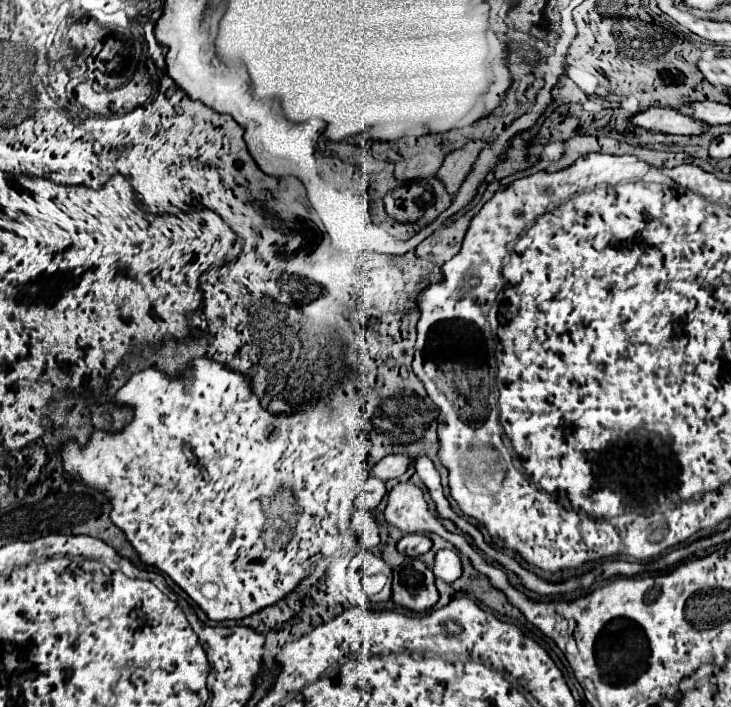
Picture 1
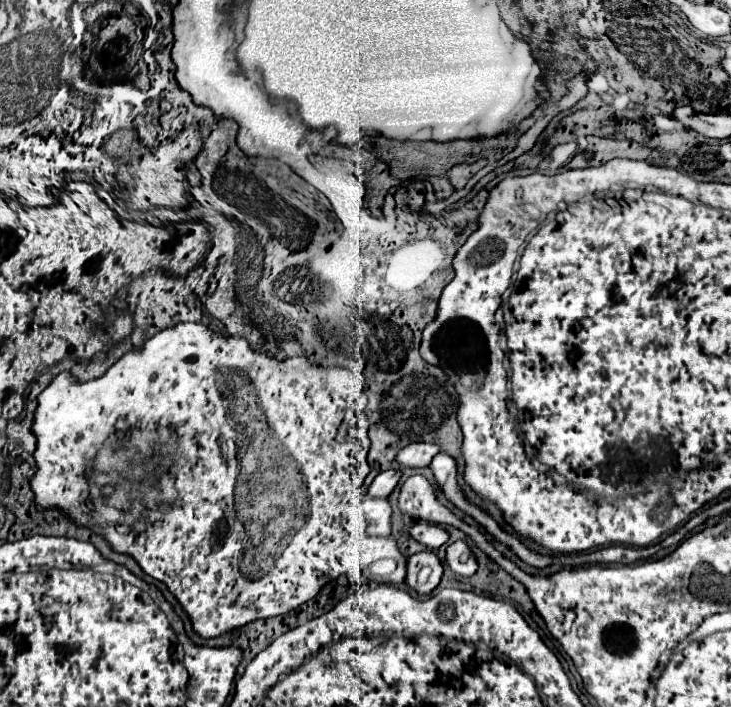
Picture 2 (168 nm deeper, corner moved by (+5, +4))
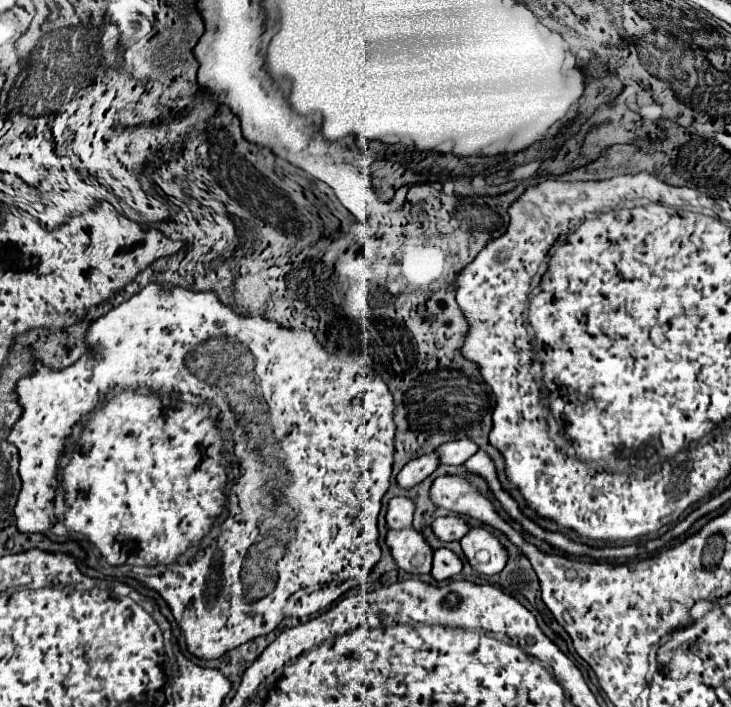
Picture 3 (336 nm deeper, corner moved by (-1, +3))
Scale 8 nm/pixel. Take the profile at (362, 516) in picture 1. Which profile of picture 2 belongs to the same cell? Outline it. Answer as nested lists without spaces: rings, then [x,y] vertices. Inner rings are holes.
[[[365,499],[367,535],[387,537],[391,535],[391,503],[387,499]]]

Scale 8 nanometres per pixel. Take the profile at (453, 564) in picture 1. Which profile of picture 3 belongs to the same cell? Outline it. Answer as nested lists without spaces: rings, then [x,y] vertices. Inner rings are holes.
[[[471,528],[461,538],[461,548],[471,568],[481,574],[497,574],[507,562],[505,548],[485,528]]]

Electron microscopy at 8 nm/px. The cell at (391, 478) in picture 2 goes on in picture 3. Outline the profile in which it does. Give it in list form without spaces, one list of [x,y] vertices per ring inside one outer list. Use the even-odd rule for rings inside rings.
[[[431,452],[431,454],[425,454],[421,458],[415,458],[413,462],[405,464],[401,468],[401,472],[397,474],[397,484],[403,488],[403,490],[409,490],[411,486],[423,482],[435,468],[437,468],[437,454]]]

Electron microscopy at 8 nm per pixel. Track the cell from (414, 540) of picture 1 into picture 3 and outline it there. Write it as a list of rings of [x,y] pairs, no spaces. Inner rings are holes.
[[[445,516],[445,518],[437,518],[433,522],[433,534],[441,540],[441,542],[455,542],[461,540],[465,536],[465,532],[469,532],[469,526],[465,520],[461,520],[459,516]]]

